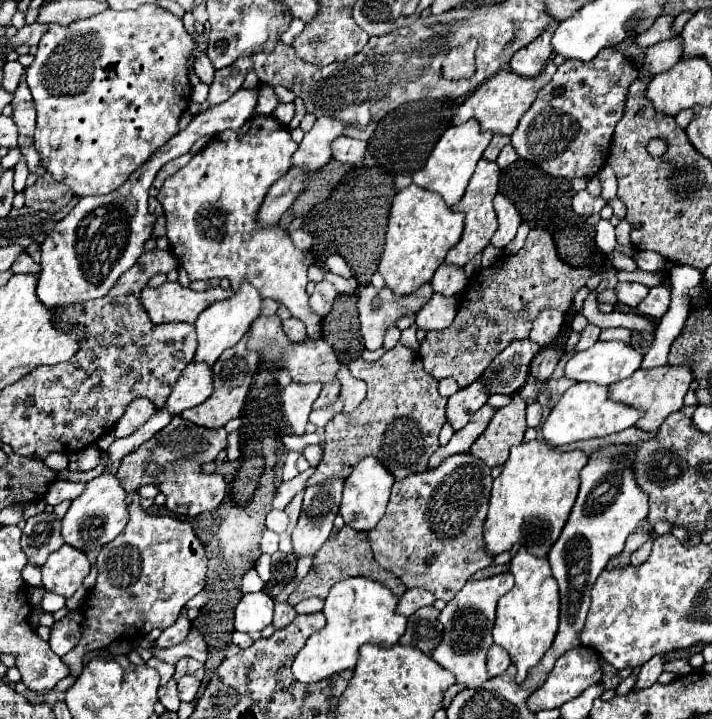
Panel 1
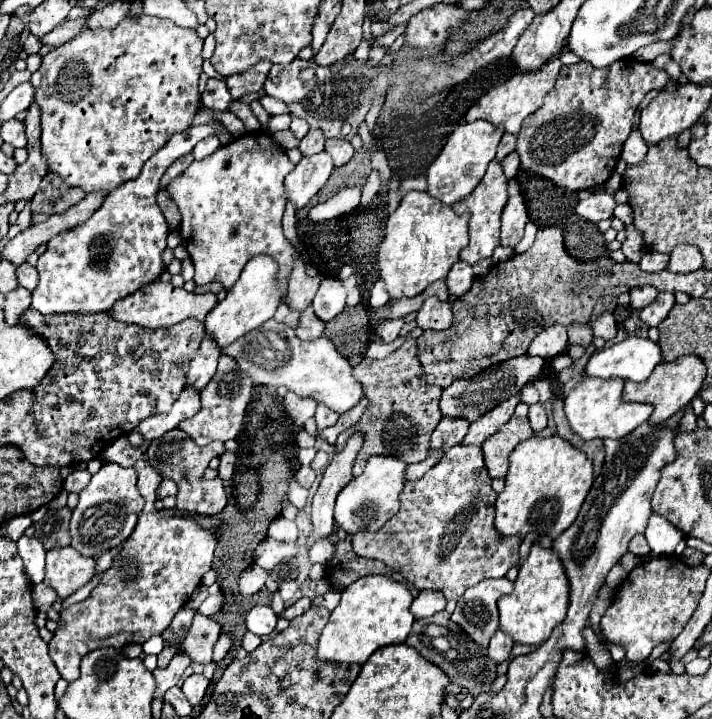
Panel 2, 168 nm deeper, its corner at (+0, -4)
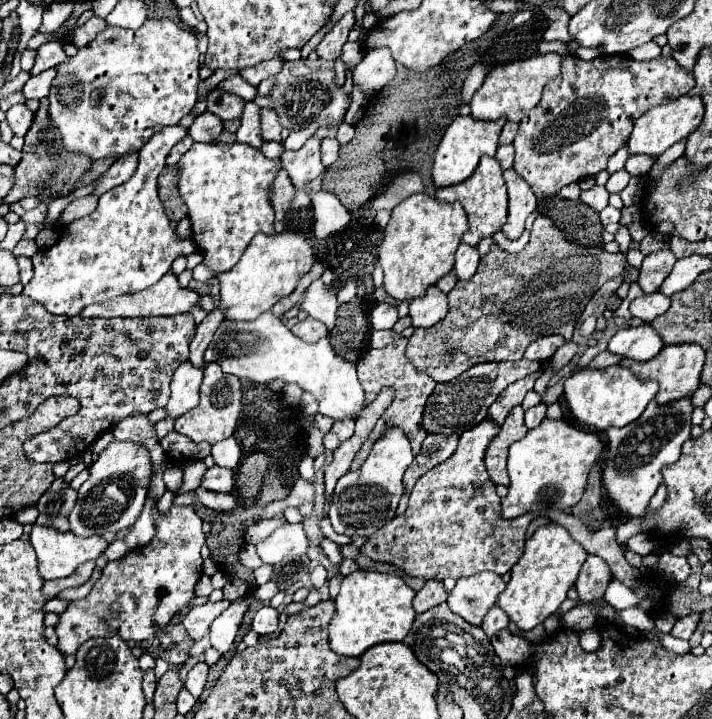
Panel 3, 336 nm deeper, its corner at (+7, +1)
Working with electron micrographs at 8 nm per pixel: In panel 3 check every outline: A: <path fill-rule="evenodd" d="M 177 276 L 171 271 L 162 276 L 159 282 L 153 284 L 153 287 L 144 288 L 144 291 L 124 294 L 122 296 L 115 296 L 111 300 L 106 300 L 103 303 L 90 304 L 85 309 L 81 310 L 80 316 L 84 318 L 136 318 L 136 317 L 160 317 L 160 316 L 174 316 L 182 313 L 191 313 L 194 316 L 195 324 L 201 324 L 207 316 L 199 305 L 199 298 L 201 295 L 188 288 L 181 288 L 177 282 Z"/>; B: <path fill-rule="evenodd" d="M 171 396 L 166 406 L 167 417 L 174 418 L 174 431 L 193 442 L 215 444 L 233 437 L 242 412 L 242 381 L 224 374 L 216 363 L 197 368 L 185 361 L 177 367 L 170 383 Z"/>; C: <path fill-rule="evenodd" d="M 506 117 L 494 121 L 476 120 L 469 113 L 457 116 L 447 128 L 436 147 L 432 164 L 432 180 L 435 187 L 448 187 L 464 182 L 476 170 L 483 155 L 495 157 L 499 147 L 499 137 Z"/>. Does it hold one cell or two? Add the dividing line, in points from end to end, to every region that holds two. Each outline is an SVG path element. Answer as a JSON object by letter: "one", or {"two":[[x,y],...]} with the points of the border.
{"A":"one","B":{"two":[[204,367],[199,386],[198,404],[175,419]]},"C":"one"}

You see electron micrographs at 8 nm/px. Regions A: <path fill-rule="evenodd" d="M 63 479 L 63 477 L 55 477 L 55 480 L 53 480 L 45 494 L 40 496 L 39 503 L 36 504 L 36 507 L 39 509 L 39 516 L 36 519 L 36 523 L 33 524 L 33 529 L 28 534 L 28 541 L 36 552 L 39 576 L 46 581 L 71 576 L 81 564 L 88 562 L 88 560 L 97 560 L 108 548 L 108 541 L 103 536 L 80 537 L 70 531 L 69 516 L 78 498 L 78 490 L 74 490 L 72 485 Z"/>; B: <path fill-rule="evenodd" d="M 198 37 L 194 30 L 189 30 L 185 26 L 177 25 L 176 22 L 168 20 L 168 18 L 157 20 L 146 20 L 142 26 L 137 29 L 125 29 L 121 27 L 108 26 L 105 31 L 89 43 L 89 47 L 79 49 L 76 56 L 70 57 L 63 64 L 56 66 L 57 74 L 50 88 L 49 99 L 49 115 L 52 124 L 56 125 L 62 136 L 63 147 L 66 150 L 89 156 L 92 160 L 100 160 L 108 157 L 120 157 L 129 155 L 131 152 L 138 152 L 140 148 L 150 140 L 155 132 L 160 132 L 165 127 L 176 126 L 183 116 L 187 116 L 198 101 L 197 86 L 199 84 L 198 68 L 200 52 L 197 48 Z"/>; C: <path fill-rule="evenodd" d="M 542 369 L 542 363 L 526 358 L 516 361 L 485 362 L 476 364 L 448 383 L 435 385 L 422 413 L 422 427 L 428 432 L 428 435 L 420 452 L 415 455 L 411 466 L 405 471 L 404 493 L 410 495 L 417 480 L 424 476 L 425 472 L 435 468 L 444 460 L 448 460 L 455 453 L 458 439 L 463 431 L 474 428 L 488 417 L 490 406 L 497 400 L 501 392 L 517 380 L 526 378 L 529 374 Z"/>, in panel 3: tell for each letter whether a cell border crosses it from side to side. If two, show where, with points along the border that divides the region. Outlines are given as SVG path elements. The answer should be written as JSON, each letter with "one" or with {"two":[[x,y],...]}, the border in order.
{"A":{"two":[[36,523],[52,526],[61,531],[69,531]]},"B":"one","C":{"two":[[428,434],[433,433],[458,438]]}}

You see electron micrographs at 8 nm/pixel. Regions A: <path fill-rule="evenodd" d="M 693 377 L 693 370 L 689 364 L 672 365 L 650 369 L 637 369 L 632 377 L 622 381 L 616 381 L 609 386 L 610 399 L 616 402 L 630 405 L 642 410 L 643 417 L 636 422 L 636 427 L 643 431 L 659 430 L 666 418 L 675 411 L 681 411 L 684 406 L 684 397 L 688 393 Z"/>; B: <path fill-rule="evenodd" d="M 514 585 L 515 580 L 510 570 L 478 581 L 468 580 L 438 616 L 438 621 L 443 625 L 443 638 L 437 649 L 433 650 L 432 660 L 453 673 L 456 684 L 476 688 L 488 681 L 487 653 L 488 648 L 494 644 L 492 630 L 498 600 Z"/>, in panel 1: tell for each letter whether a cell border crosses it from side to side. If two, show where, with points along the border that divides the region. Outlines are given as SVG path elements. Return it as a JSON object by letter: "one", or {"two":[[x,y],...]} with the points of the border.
{"A":"one","B":"one"}

